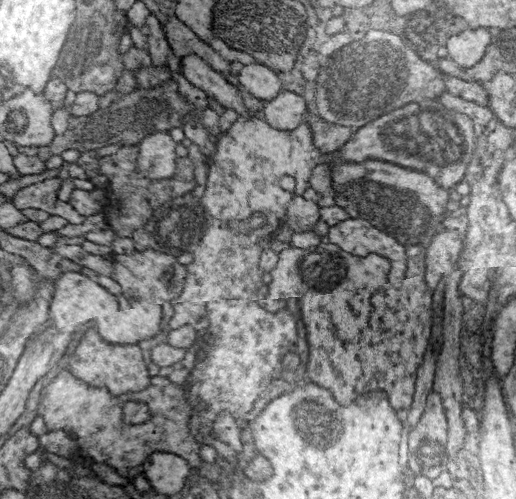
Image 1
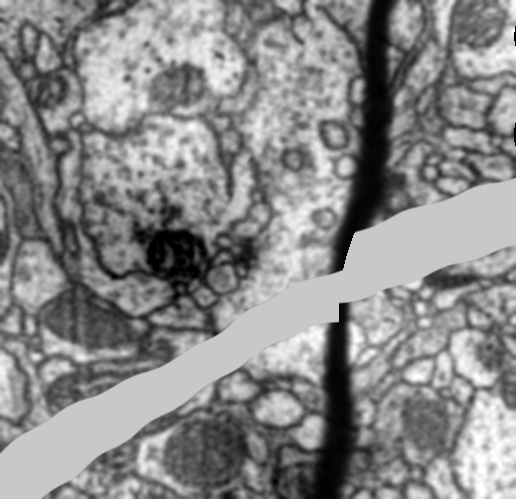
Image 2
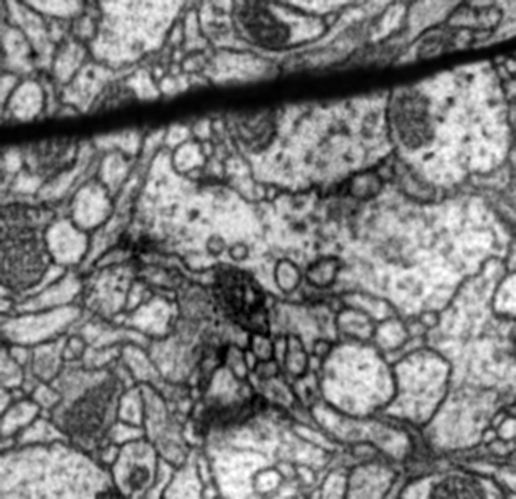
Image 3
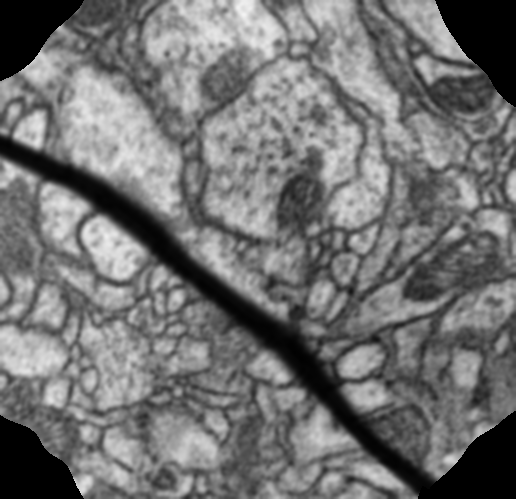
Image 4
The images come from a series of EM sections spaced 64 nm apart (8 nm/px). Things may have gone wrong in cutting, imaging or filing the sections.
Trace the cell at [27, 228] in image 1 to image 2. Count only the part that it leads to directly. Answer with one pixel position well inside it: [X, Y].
[459, 168]

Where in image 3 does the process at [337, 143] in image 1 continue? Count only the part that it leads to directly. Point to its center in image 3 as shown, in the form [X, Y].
[114, 170]

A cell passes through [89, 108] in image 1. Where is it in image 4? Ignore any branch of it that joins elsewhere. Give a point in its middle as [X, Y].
[214, 419]

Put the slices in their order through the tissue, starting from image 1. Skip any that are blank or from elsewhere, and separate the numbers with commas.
1, 2, 3, 4

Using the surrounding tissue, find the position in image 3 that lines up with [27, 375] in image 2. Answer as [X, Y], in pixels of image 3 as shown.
[139, 60]

